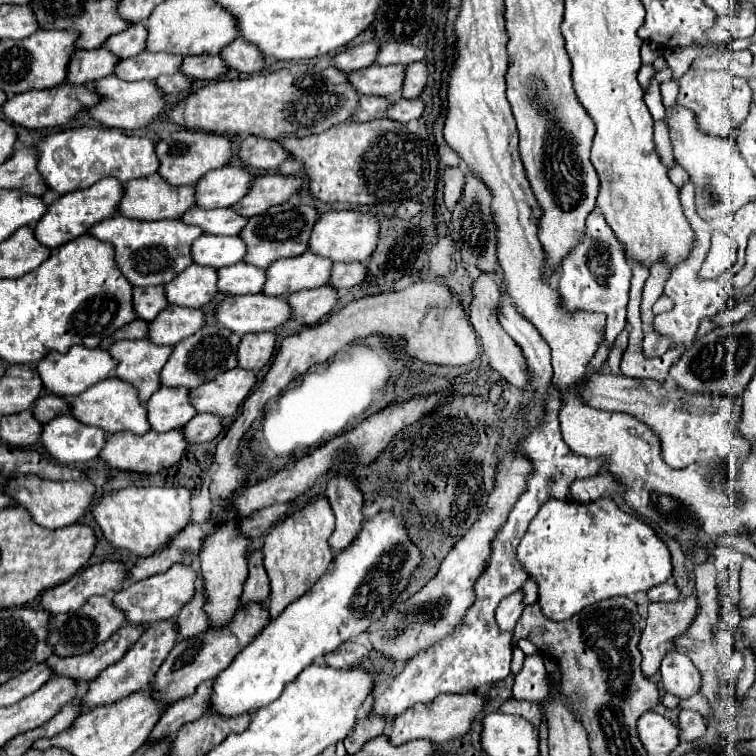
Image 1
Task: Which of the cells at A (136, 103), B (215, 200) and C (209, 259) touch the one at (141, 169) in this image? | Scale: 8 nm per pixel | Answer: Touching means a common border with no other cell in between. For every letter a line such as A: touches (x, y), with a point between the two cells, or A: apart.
A: touches (113, 127)
B: apart
C: apart

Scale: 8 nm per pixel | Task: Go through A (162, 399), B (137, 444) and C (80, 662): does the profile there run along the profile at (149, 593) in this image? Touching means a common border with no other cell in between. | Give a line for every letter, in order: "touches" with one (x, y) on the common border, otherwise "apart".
A: apart
B: apart
C: touches (134, 625)

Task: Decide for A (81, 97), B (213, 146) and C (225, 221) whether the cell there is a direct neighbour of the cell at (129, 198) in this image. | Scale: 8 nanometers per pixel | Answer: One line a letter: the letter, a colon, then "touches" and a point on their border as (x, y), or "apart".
A: apart
B: touches (170, 183)
C: touches (186, 211)

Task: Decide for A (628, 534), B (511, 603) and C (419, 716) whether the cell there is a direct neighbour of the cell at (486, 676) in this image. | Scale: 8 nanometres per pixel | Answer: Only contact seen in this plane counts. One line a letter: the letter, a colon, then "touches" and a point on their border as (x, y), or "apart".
A: touches (527, 528)
B: touches (496, 609)
C: touches (433, 699)

